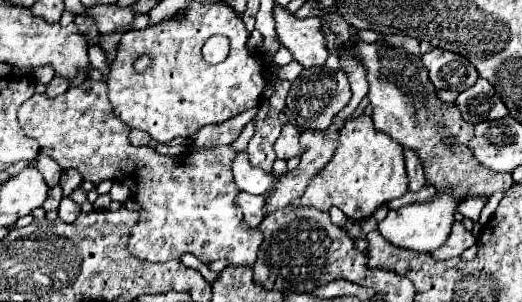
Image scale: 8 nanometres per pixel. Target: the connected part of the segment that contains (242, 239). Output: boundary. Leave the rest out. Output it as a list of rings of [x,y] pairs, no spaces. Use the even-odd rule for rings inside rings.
[[[86,78],[80,86],[70,88],[54,100],[46,94],[34,94],[18,108],[18,124],[28,138],[34,138],[40,144],[40,150],[46,156],[54,158],[60,164],[60,168],[76,168],[84,176],[84,180],[90,180],[96,186],[104,180],[114,180],[130,188],[132,196],[142,206],[140,222],[134,226],[128,244],[128,250],[136,258],[148,262],[166,262],[180,258],[184,252],[190,252],[202,262],[226,258],[234,266],[252,266],[252,262],[256,260],[256,252],[262,244],[262,232],[258,228],[250,228],[242,220],[240,208],[234,204],[234,198],[240,190],[232,180],[230,170],[230,162],[238,154],[236,150],[232,150],[232,146],[192,150],[184,156],[160,156],[150,146],[136,148],[128,142],[130,128],[112,114],[106,82],[92,78]]]

